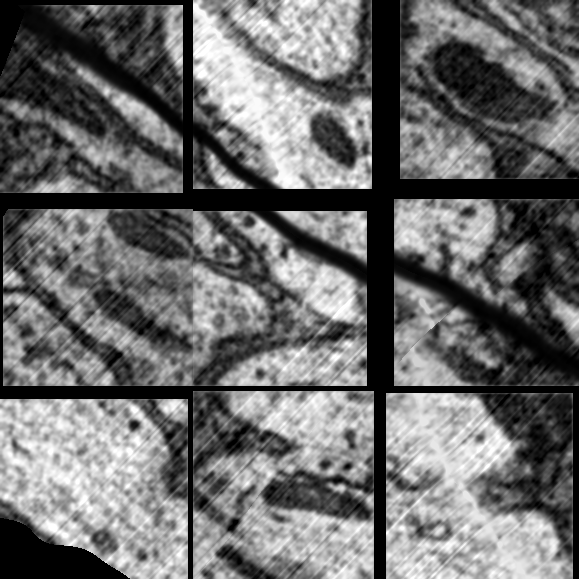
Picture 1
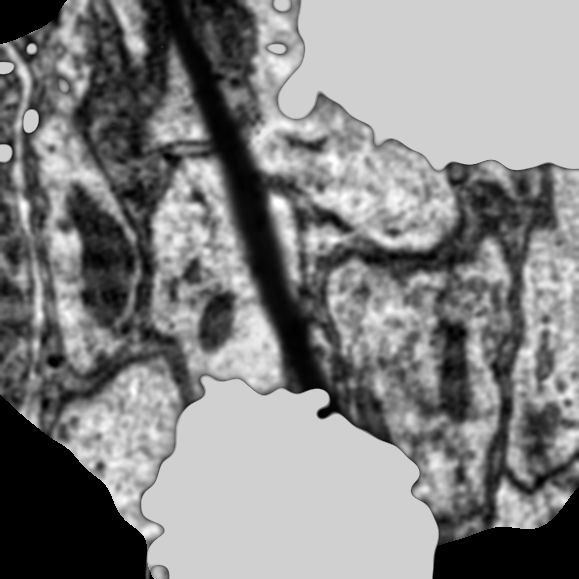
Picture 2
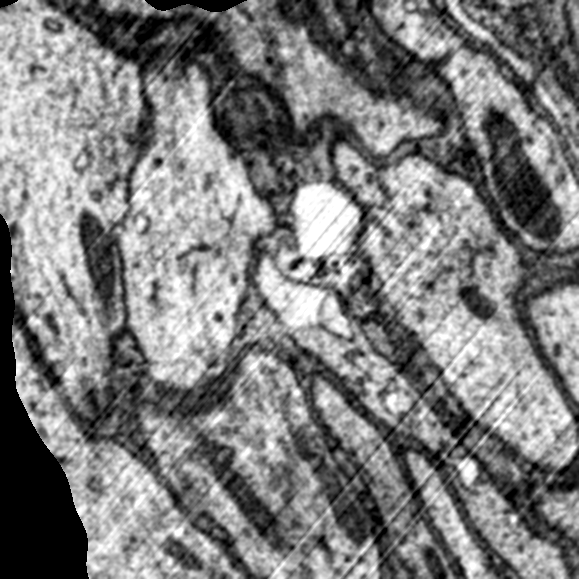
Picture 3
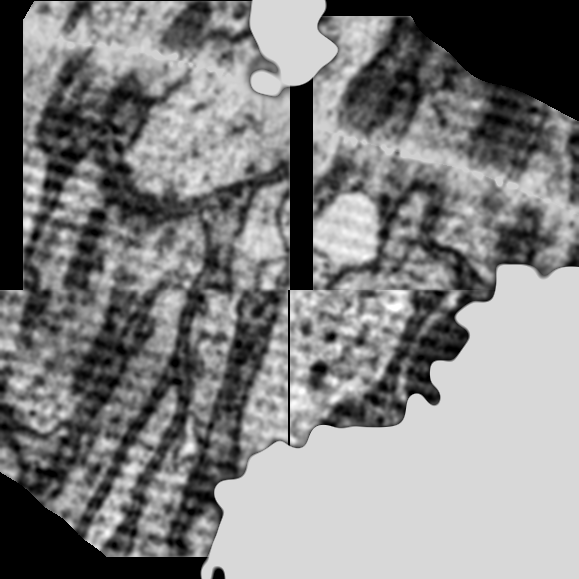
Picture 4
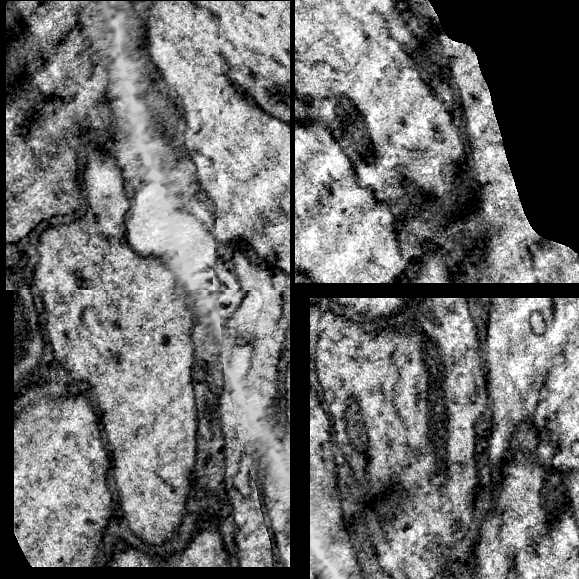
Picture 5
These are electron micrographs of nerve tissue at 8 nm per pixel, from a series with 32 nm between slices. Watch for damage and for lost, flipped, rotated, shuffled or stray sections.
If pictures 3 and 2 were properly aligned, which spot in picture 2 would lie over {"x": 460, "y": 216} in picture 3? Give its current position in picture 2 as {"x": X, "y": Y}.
{"x": 183, "y": 235}

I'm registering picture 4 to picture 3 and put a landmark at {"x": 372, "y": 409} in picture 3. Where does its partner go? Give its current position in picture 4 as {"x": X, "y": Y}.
{"x": 189, "y": 335}

